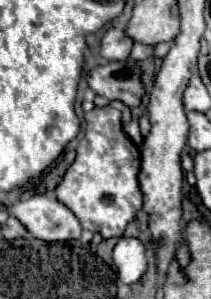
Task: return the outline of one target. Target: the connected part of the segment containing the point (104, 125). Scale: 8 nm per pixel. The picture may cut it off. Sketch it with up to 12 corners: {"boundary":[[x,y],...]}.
{"boundary":[[94,107],[56,187],[82,227],[122,237],[142,209],[140,151]]}

